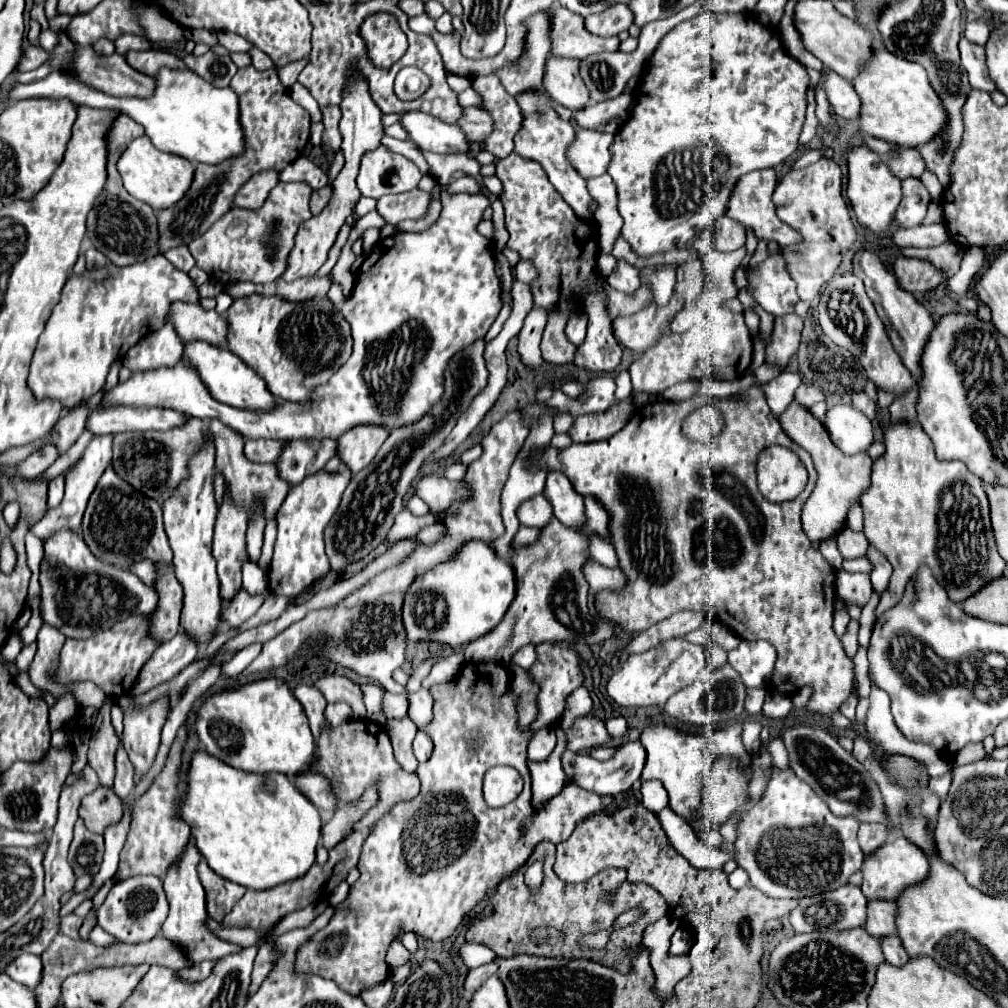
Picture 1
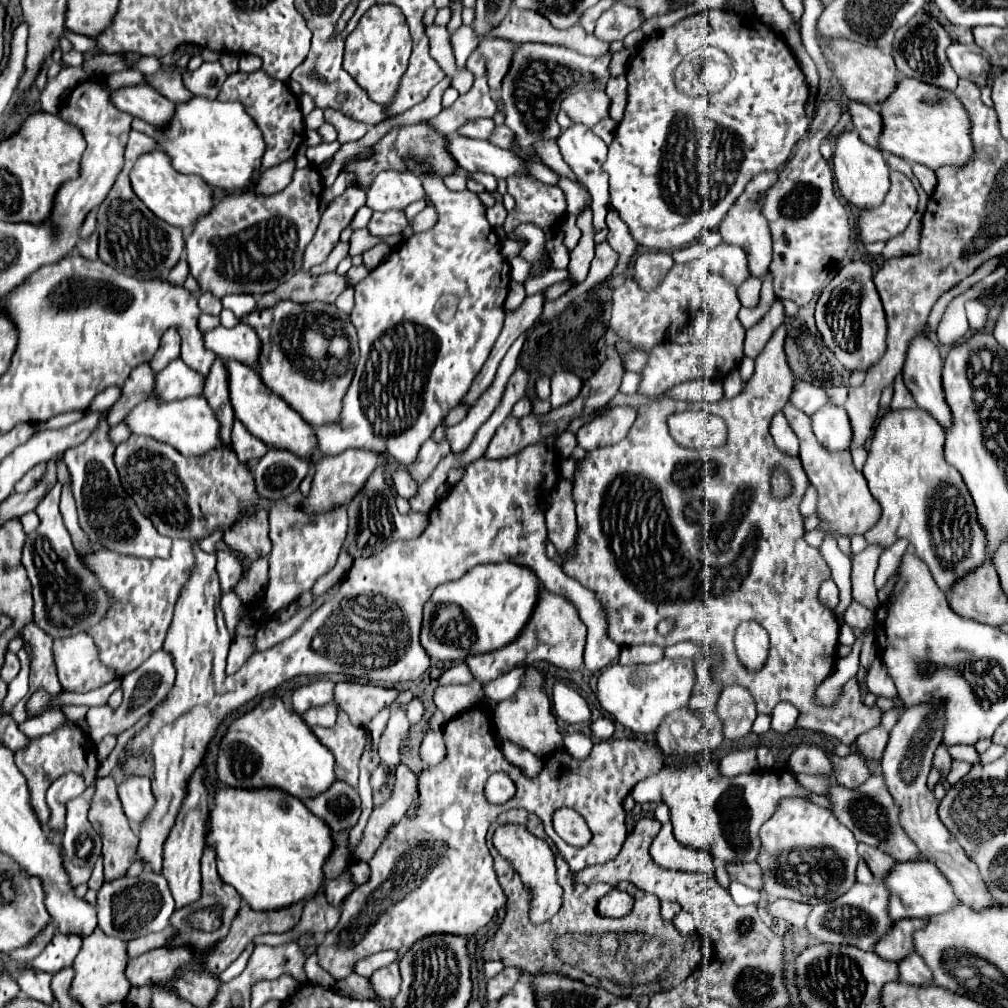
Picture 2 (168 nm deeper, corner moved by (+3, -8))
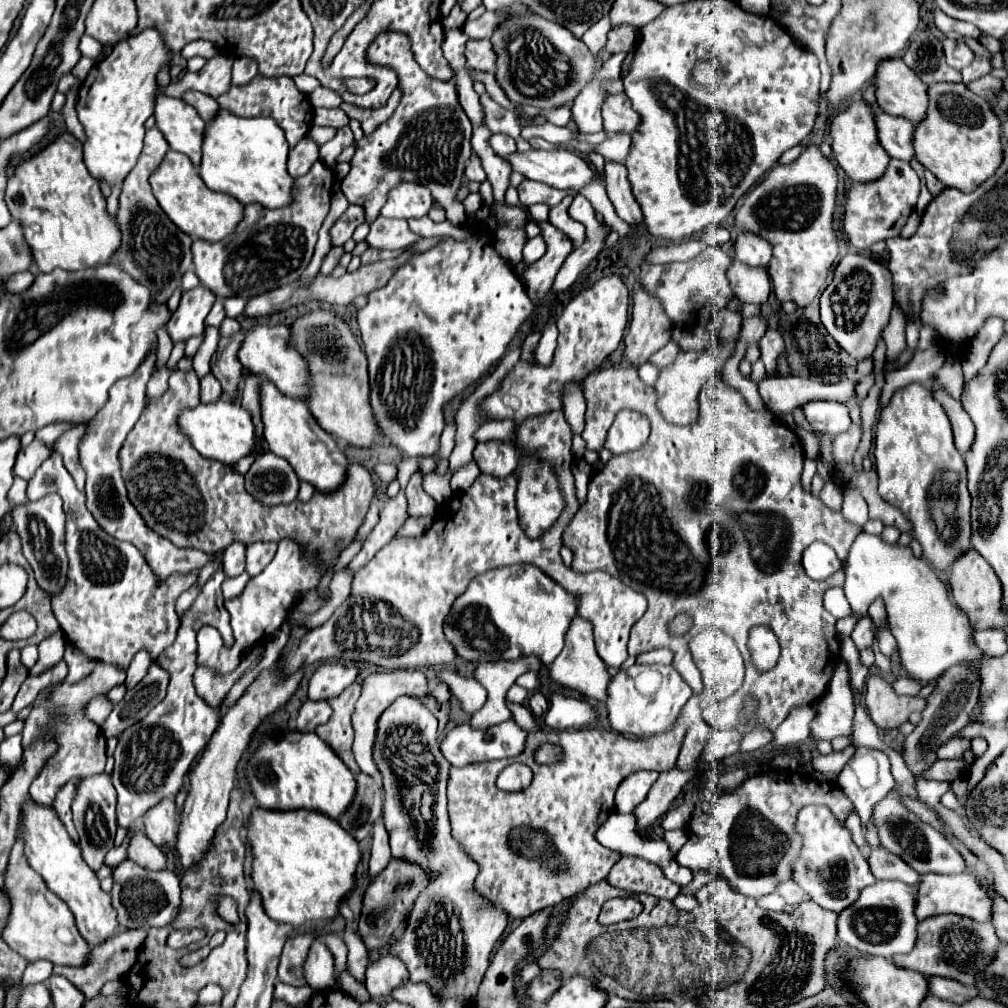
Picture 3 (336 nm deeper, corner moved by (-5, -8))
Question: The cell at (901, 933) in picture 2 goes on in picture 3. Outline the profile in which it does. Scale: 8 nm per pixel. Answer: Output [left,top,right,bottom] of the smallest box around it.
[893,914,999,984]

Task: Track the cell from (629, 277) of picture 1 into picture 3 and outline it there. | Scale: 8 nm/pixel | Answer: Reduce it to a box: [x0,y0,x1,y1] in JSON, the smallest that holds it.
[605,160,643,226]

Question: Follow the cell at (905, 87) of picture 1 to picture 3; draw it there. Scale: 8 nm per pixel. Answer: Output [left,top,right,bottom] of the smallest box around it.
[913,82,1003,192]

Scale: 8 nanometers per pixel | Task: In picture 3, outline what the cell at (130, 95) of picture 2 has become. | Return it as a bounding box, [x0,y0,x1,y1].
[153,94,205,166]

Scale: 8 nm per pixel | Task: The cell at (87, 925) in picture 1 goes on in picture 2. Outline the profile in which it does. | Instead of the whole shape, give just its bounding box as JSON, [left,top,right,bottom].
[89,776,139,880]

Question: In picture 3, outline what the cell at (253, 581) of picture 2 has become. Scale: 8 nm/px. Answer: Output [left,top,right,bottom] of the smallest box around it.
[223,574,251,600]

